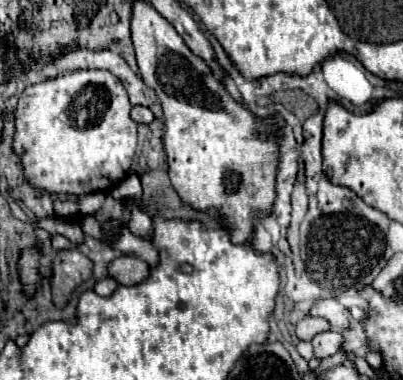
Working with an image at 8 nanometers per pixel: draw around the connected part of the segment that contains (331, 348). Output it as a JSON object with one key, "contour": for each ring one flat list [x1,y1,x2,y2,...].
{"contour":[[325,330,317,334,317,358,329,358,343,348,343,334,337,330]]}

